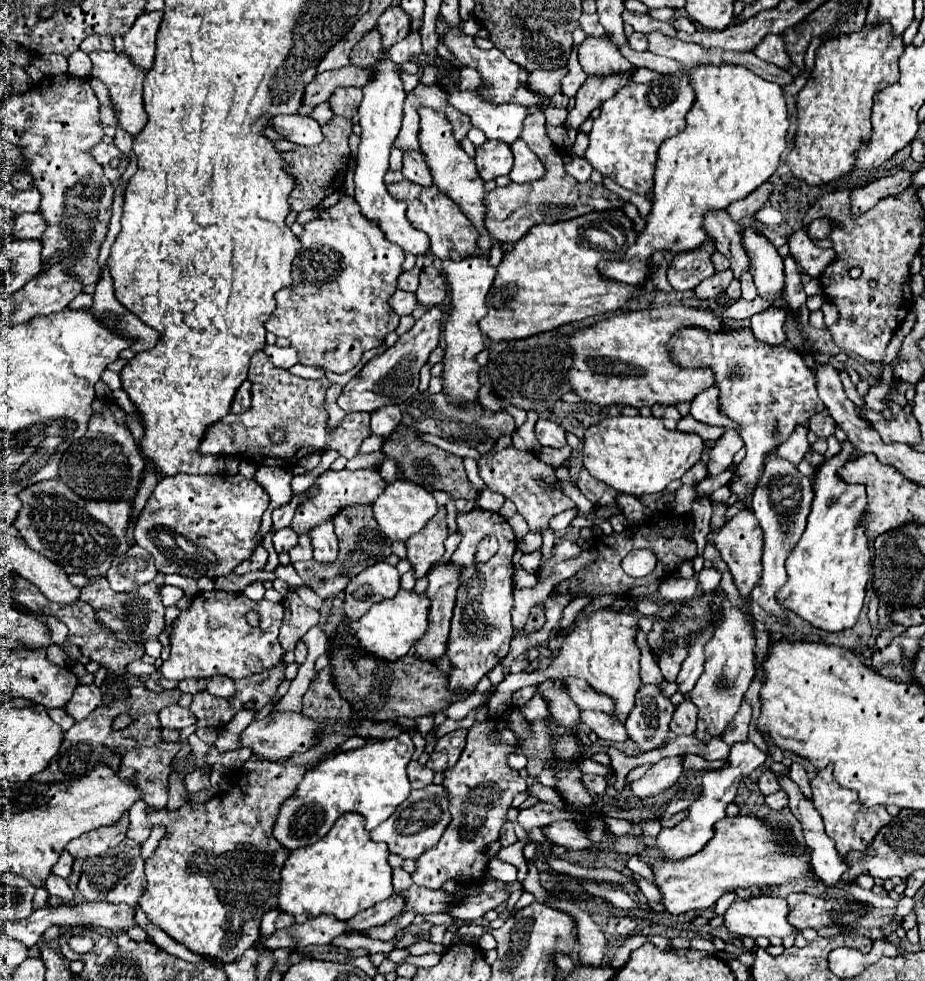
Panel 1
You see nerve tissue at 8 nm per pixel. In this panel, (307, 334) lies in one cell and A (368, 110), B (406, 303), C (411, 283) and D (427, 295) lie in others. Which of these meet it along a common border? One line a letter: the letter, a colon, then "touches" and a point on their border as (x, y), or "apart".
A: touches (378, 226)
B: touches (391, 306)
C: touches (397, 280)
D: apart

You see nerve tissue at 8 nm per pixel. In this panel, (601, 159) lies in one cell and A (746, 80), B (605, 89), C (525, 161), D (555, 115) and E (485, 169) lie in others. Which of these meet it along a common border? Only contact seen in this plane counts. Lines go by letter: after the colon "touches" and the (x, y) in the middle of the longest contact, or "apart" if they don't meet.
A: touches (680, 131)
B: touches (614, 93)
C: apart
D: apart
E: apart

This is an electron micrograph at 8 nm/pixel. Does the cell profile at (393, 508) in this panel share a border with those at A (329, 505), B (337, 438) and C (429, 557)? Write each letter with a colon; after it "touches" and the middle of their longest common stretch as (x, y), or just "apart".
A: touches (379, 494)
B: apart
C: touches (423, 526)

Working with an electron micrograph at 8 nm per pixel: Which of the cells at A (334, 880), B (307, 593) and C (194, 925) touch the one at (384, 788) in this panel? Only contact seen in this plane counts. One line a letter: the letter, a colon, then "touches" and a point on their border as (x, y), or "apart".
A: touches (333, 825)
B: apart
C: touches (283, 804)

